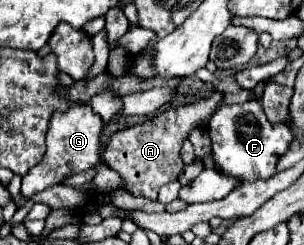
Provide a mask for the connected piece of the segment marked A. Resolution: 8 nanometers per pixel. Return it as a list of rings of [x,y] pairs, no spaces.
[[[213,92],[209,98],[201,98],[195,104],[169,108],[139,126],[113,134],[107,148],[103,150],[105,164],[115,172],[119,172],[127,192],[155,200],[159,188],[169,182],[175,182],[179,178],[179,172],[183,170],[183,160],[179,156],[183,140],[189,138],[191,130],[195,130],[199,122],[203,122],[207,116],[211,116],[217,110],[221,96],[223,96],[221,92]]]

